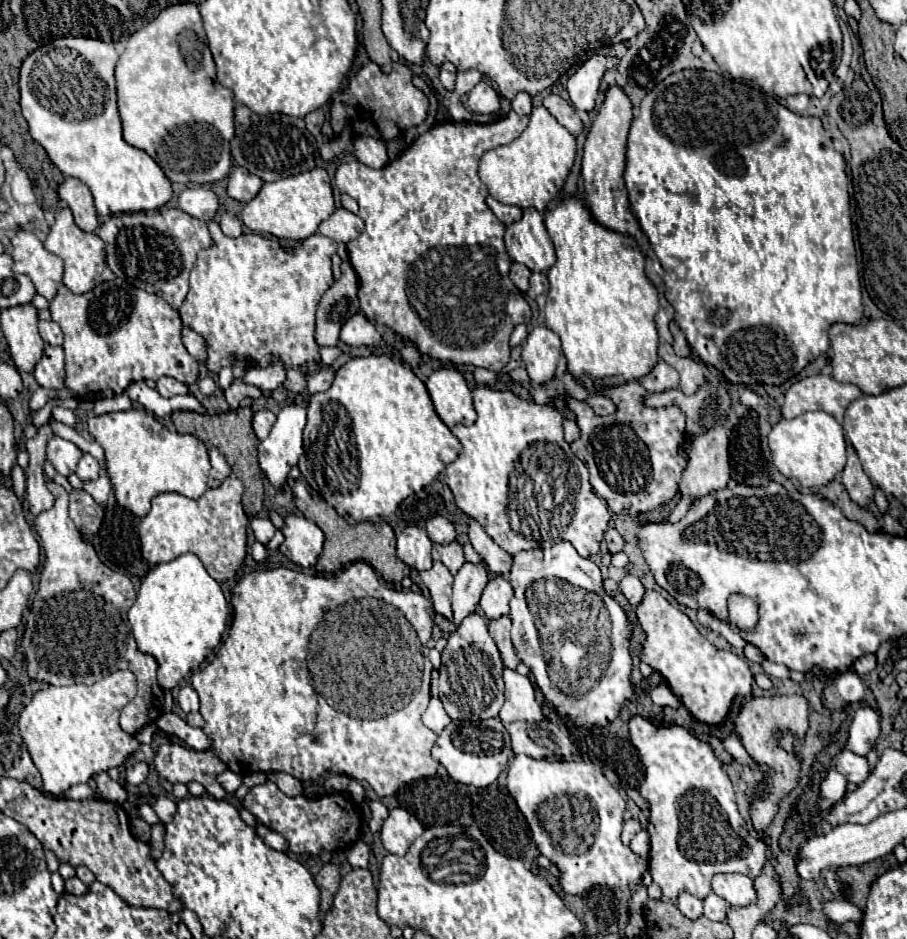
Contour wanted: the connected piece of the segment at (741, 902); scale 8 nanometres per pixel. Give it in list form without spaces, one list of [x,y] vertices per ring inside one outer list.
[[[728,873],[728,875],[714,875],[712,879],[712,891],[726,899],[732,907],[744,907],[756,901],[756,889],[754,881],[740,873]]]

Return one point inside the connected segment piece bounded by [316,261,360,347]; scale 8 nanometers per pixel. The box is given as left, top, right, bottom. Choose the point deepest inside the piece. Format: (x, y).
(340, 301)

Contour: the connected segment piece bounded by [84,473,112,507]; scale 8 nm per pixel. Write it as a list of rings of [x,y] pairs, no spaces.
[[[102,473],[100,479],[84,483],[84,489],[94,497],[94,501],[96,501],[98,505],[106,507],[108,499],[110,499],[110,493],[112,493],[112,483],[110,483],[110,479],[106,479],[104,473]]]

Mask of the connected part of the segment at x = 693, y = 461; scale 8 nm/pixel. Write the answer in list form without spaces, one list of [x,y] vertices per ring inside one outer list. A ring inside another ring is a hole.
[[[714,425],[692,441],[690,461],[680,481],[680,493],[700,499],[712,489],[724,489],[728,481],[728,435],[722,425]]]

